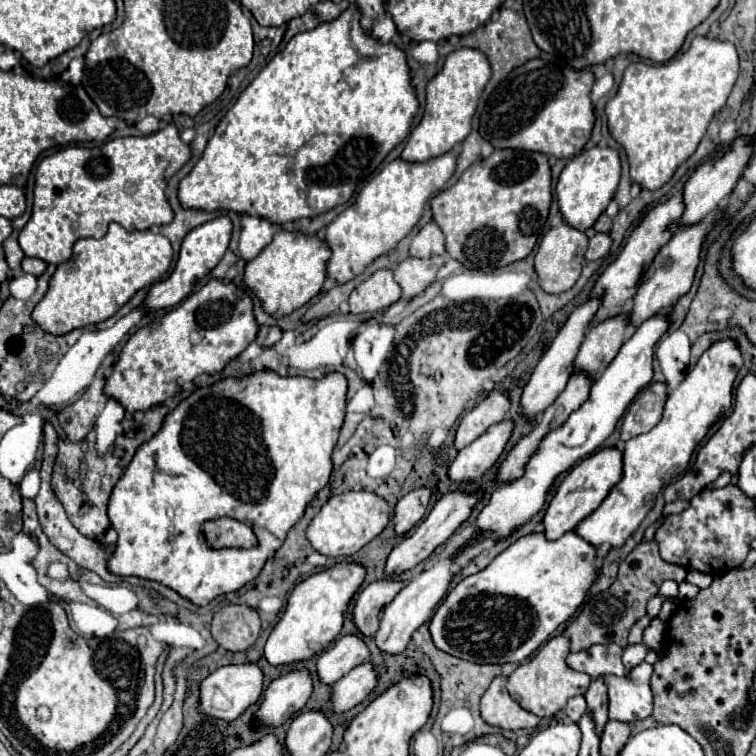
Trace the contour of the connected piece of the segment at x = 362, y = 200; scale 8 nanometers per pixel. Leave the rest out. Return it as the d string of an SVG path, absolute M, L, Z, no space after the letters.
M447 152L443 156L437 156L433 160L421 162L421 164L409 164L405 160L393 160L389 164L383 166L383 170L371 178L363 190L357 194L355 204L351 204L347 210L343 210L323 232L323 240L325 244L331 248L331 258L327 260L327 278L335 280L337 284L345 284L349 280L353 280L355 276L359 276L375 258L387 254L389 250L393 250L399 240L403 240L413 226L419 222L421 214L423 214L423 206L429 198L435 196L435 192L439 192L447 180L453 176L455 172L455 152Z

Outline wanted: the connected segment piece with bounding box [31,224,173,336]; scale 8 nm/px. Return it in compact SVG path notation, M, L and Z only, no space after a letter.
M109 224L103 238L79 238L73 256L57 266L43 300L33 308L31 318L53 336L63 336L75 328L111 318L137 290L157 282L171 266L171 244L151 230L127 232L119 224Z

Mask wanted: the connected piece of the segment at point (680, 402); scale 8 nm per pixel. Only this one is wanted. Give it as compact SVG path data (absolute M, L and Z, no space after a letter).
M733 338L713 342L701 354L697 364L687 372L685 380L669 394L661 422L647 434L625 442L623 478L601 502L601 506L575 528L581 538L597 548L603 542L609 542L613 548L617 548L637 530L641 520L653 508L659 490L687 470L697 444L703 440L709 428L731 408L733 382L741 368L743 352Z

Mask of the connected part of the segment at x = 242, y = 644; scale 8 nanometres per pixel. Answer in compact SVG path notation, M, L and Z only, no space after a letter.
M245 604L223 606L213 616L211 634L215 642L225 650L231 652L247 650L257 640L259 632L261 632L259 614Z

